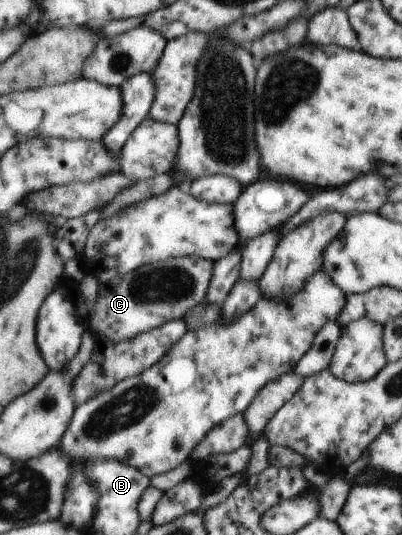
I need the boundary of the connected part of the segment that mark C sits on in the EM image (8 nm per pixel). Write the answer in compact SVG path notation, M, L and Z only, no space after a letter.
M185 256L141 266L109 283L99 285L89 330L102 336L105 343L117 343L132 340L140 333L170 321L183 320L193 308L206 301L214 272L213 260Z

